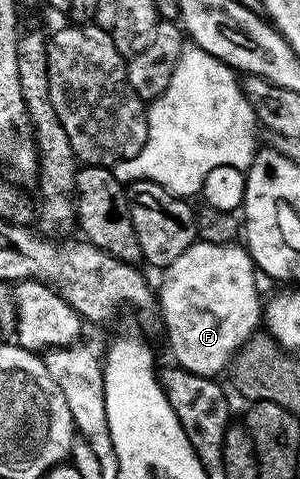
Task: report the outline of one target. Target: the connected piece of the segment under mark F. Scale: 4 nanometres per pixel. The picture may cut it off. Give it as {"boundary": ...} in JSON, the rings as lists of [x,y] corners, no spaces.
{"boundary":[[[197,239],[179,258],[173,259],[173,263],[162,270],[161,277],[163,277],[163,282],[160,283],[159,289],[157,285],[157,309],[159,305],[159,313],[163,316],[163,325],[167,328],[167,345],[171,348],[172,355],[175,356],[174,364],[185,371],[193,371],[193,375],[218,378],[219,372],[222,369],[224,372],[230,366],[231,358],[234,357],[235,352],[257,332],[261,325],[261,297],[259,301],[259,289],[255,286],[257,270],[254,261],[251,260],[251,254],[239,243],[222,245]]]}

